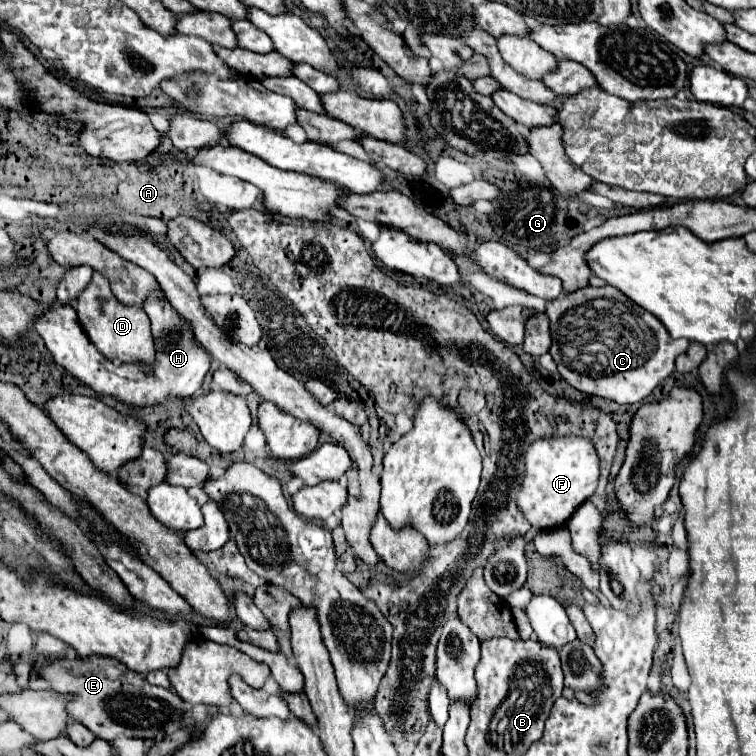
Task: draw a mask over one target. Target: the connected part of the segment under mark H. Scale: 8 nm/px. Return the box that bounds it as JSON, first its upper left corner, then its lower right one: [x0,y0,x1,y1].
[35,290,211,406]

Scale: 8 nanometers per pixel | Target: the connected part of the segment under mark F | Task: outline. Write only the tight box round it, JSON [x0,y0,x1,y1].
[515,436,599,530]

